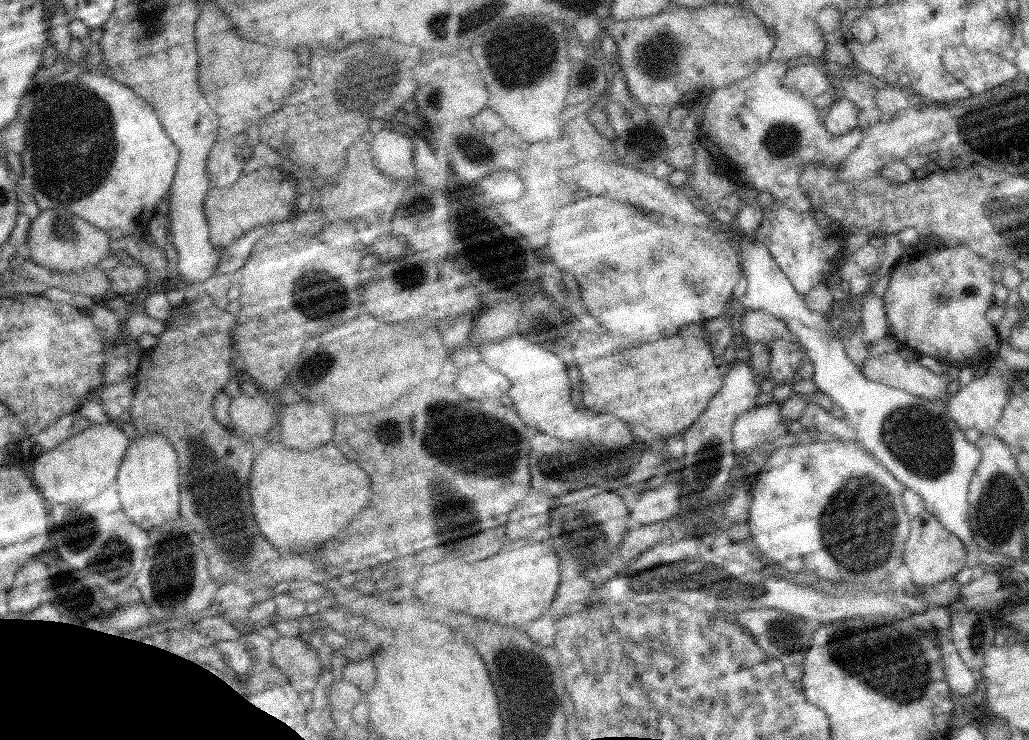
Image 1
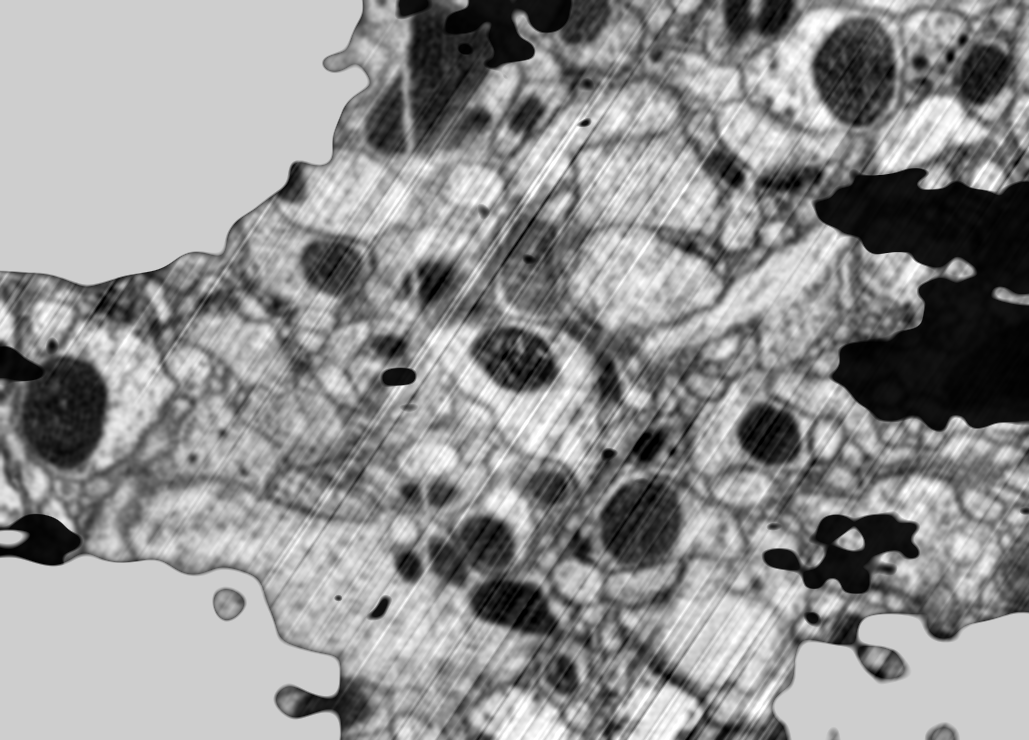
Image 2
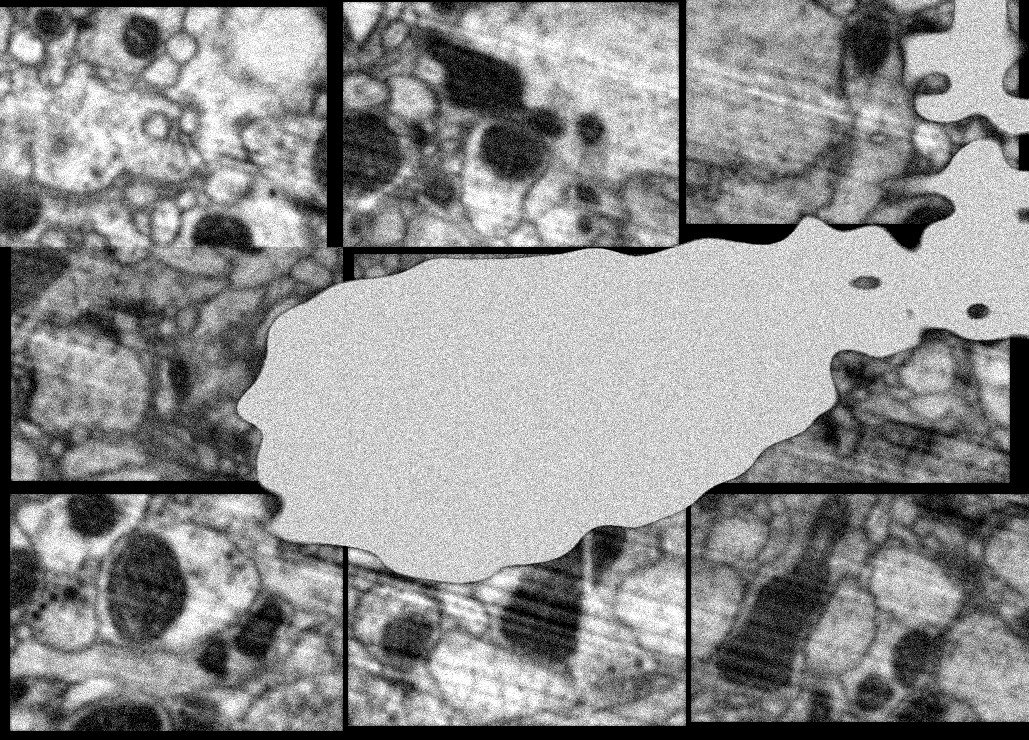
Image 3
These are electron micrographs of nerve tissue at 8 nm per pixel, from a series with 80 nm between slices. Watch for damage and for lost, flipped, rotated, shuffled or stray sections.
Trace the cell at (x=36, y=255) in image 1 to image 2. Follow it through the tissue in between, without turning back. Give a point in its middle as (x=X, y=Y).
(x=47, y=320)

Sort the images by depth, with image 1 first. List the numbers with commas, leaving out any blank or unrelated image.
1, 3, 2

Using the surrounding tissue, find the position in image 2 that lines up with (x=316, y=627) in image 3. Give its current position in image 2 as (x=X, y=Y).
(x=680, y=38)

